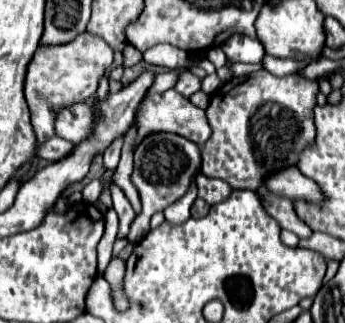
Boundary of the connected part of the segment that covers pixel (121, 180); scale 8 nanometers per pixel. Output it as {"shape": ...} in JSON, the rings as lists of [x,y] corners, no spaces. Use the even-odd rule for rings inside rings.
{"shape":[[[131,125],[129,133],[125,135],[125,145],[123,145],[123,155],[121,155],[121,161],[113,173],[113,185],[121,187],[123,193],[127,195],[127,199],[131,201],[133,209],[139,213],[141,211],[141,201],[139,201],[139,193],[135,189],[135,185],[131,183],[131,173],[133,173],[133,155],[131,155],[131,149],[133,149],[133,143],[135,143],[135,125]]]}

